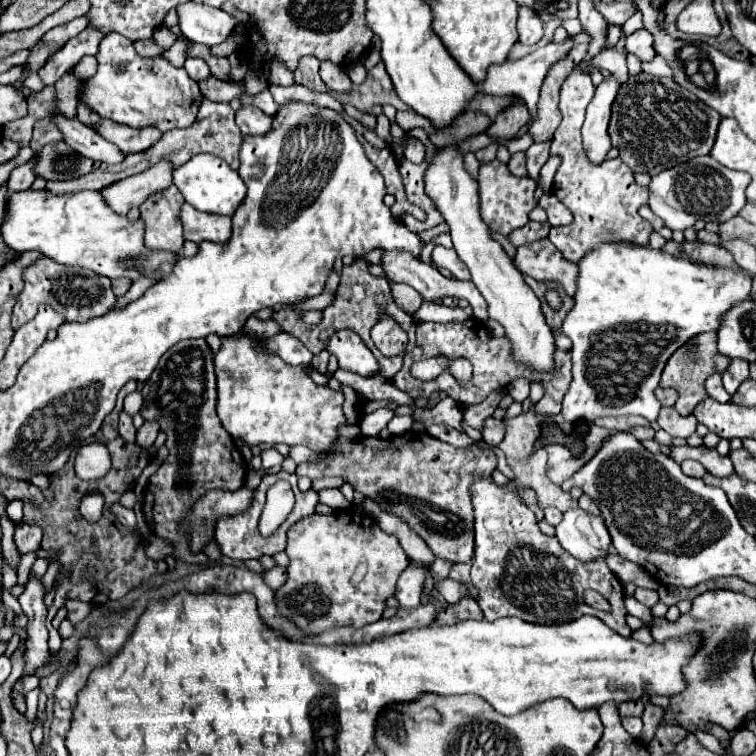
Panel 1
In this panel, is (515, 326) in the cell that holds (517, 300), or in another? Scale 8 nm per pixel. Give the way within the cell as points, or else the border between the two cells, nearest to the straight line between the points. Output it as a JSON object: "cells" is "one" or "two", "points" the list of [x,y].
{"cells":"one","points":[[511,313]]}

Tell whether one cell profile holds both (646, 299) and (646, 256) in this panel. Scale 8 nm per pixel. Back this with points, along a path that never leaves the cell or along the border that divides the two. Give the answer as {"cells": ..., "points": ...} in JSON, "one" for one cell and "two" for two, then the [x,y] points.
{"cells":"one","points":[[652,277]]}

